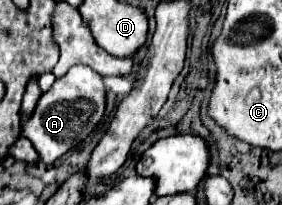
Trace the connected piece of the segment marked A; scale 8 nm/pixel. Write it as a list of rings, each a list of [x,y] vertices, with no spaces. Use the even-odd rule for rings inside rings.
[[[74,65],[66,75],[54,81],[50,91],[42,93],[34,115],[24,123],[22,135],[28,137],[44,163],[54,163],[72,147],[80,145],[104,119],[106,87],[104,77],[86,65]]]

